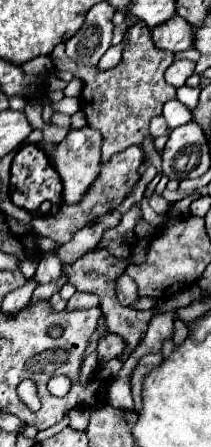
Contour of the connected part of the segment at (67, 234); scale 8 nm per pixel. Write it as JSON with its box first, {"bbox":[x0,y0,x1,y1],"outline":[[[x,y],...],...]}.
{"bbox":[32,146,144,244],"outline":[[[132,146],[132,148],[126,148],[124,152],[120,152],[120,156],[114,156],[108,164],[102,164],[102,170],[100,170],[100,176],[96,180],[96,184],[92,184],[90,192],[84,194],[84,200],[80,200],[80,204],[62,204],[60,206],[60,212],[56,214],[48,214],[48,216],[42,216],[42,214],[36,214],[34,220],[32,220],[32,228],[36,230],[36,234],[40,236],[48,236],[52,238],[54,242],[58,244],[66,244],[74,238],[74,234],[78,230],[82,230],[84,226],[88,226],[90,222],[98,220],[100,216],[116,210],[134,190],[134,186],[140,182],[140,174],[138,174],[138,168],[144,164],[144,150],[140,146]]]}

